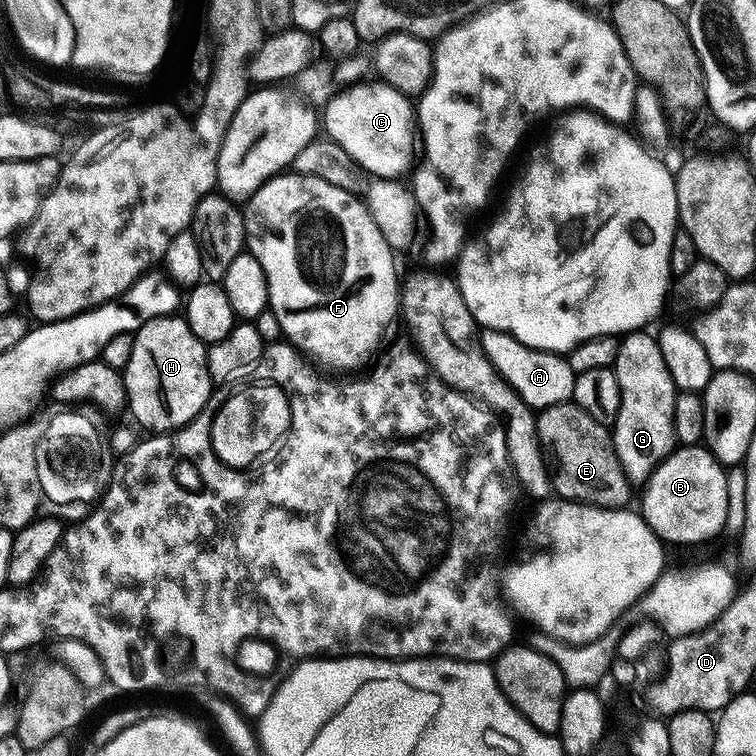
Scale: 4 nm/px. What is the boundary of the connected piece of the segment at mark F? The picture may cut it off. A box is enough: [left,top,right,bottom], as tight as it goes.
[242,172,402,368]

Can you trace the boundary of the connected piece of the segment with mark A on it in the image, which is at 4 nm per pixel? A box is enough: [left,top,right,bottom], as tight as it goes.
[478,330,577,410]

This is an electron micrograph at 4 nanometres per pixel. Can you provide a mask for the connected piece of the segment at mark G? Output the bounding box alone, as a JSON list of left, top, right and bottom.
[611,330,677,485]

